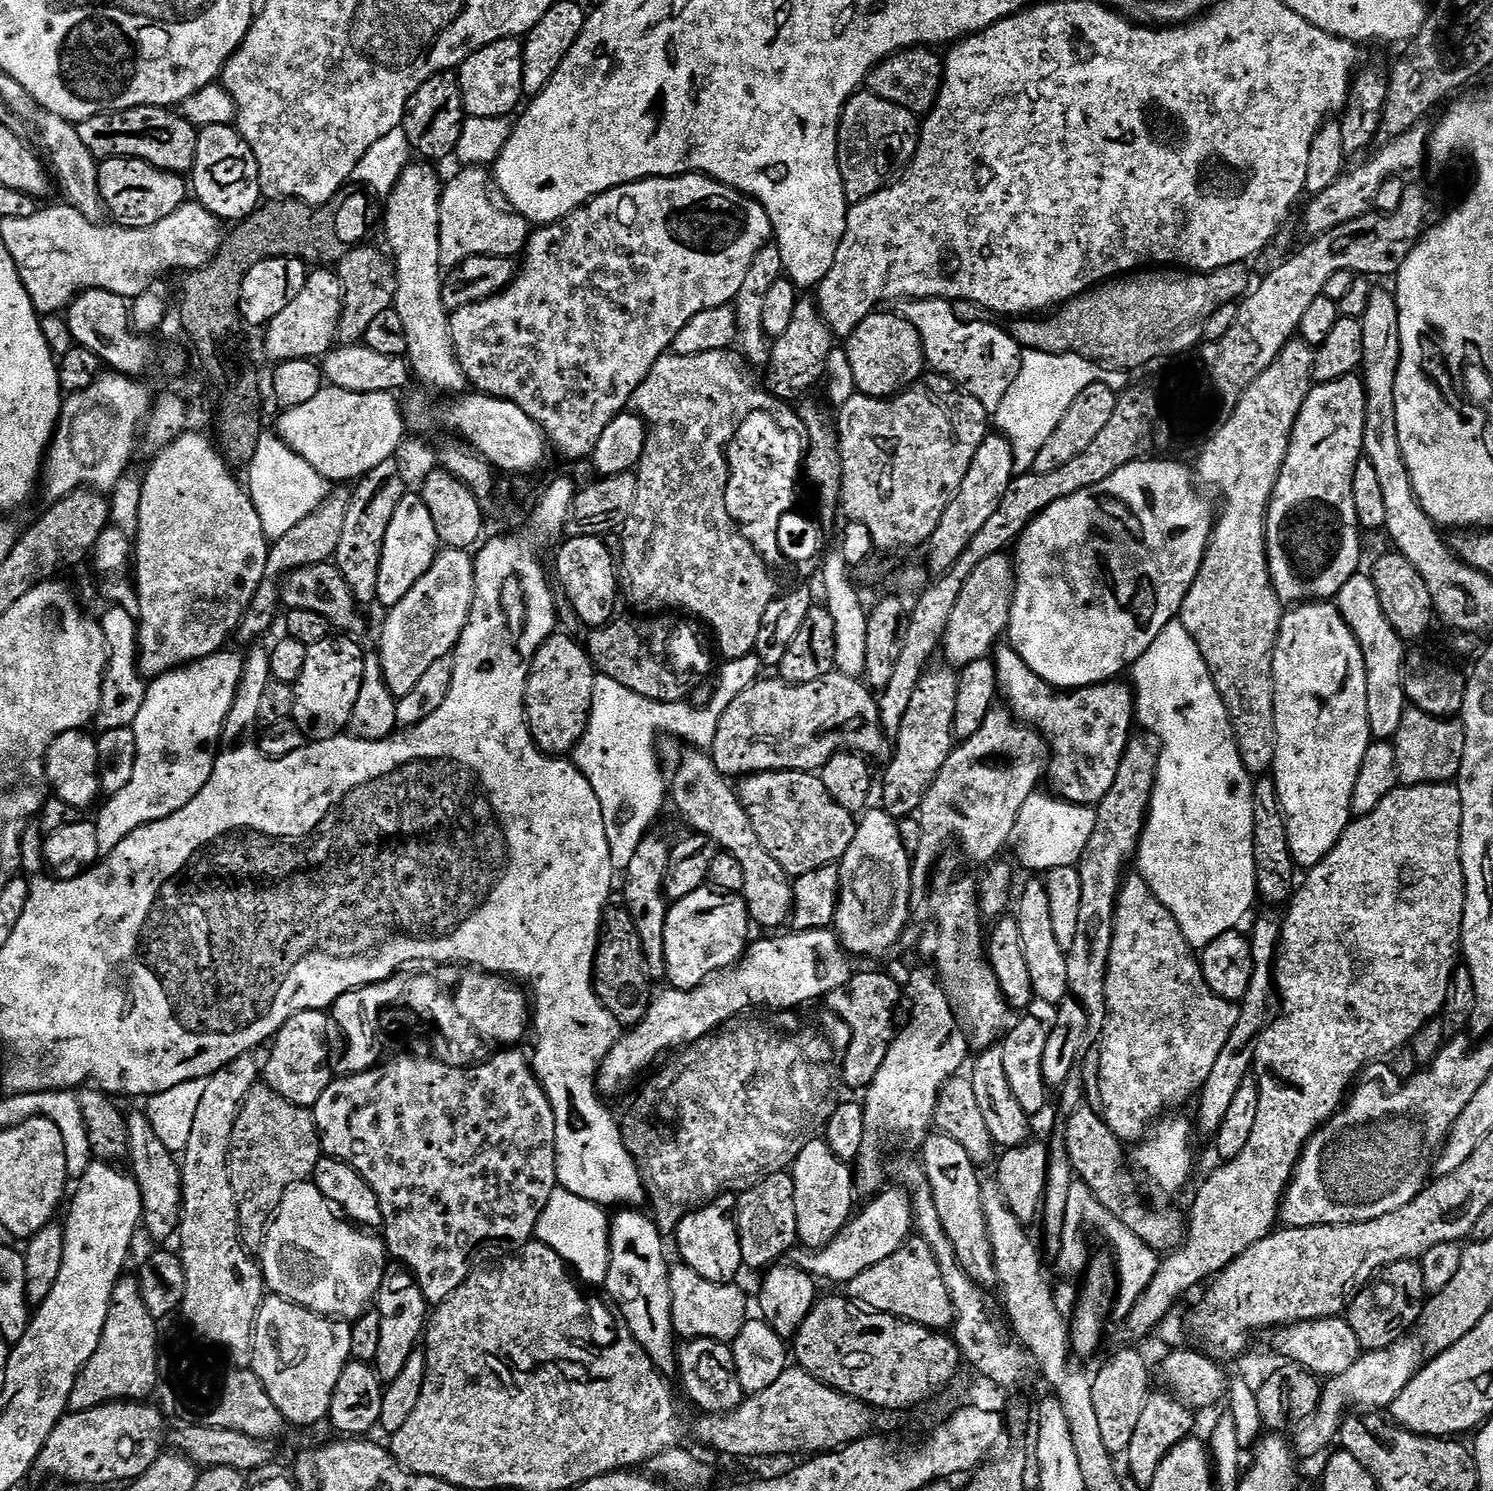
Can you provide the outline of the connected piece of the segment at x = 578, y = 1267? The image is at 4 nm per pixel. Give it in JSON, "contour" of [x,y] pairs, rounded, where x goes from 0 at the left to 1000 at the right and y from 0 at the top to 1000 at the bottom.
{"contour":[[[374,795],[371,801],[368,801],[368,806],[366,806],[366,812],[363,812],[360,817],[358,831],[370,837],[392,862],[404,862],[407,857],[410,846],[407,835],[409,816],[405,813],[407,812],[403,808],[392,806],[392,803],[387,803],[387,801],[382,801],[382,798]]]}

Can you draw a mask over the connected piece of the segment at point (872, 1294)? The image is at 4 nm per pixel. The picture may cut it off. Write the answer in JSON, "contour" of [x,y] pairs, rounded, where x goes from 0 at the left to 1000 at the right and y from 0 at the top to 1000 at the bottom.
{"contour":[[[616,830],[608,831],[596,844],[588,846],[588,849],[583,849],[583,852],[577,852],[575,857],[567,861],[567,869],[585,880],[593,880],[625,892],[637,891],[640,884],[626,840]]]}

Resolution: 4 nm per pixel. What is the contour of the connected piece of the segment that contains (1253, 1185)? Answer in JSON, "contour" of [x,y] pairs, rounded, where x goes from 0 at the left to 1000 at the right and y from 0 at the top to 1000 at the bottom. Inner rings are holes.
{"contour":[[[975,525],[953,526],[942,529],[936,527],[918,546],[906,549],[902,557],[899,559],[896,567],[891,570],[891,573],[884,579],[877,583],[876,588],[867,596],[867,600],[862,607],[863,615],[859,615],[857,623],[857,635],[855,636],[853,647],[853,663],[857,665],[858,681],[853,683],[845,691],[844,697],[841,699],[841,710],[840,712],[840,724],[844,731],[843,736],[843,750],[840,752],[840,758],[837,760],[837,766],[829,777],[818,780],[815,786],[812,786],[806,791],[806,795],[801,799],[801,805],[798,808],[798,816],[794,818],[794,828],[792,834],[786,840],[783,840],[777,846],[775,854],[770,858],[767,867],[760,873],[756,883],[752,887],[753,893],[758,899],[764,899],[775,893],[777,887],[782,884],[783,880],[788,877],[788,871],[795,868],[798,864],[803,865],[807,860],[817,855],[820,850],[827,846],[840,833],[845,833],[856,821],[857,808],[860,800],[865,793],[865,787],[868,785],[868,780],[873,773],[873,768],[883,757],[894,748],[904,732],[903,724],[910,722],[911,720],[920,712],[926,712],[927,708],[935,706],[942,701],[952,691],[956,684],[961,684],[965,681],[966,677],[970,672],[973,653],[977,649],[977,636],[979,635],[978,622],[981,615],[981,581],[978,572],[978,560],[979,559],[979,533]]]}

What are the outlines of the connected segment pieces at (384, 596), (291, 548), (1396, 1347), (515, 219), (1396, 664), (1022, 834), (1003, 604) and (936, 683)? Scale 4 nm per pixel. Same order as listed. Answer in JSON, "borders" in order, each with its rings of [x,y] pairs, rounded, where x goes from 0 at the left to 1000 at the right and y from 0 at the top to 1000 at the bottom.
{"borders":[[[[271,329],[269,337],[264,342],[264,347],[261,347],[261,353],[259,355],[259,364],[256,364],[256,380],[253,380],[253,396],[252,402],[257,404],[258,408],[263,408],[275,396],[277,396],[277,390],[288,382],[292,376],[296,366],[293,361],[293,355],[291,355],[291,347],[289,346],[285,337],[278,329]]],[[[228,326],[214,337],[213,342],[210,342],[197,355],[192,355],[189,361],[182,363],[180,368],[180,376],[178,377],[177,389],[174,391],[167,406],[163,410],[163,414],[161,416],[159,427],[163,429],[171,431],[174,426],[185,416],[185,408],[188,407],[188,392],[188,388],[196,384],[198,381],[208,380],[208,378],[219,378],[224,374],[226,369],[226,363],[229,361],[229,352],[232,348],[232,339],[234,339],[235,329],[232,327]]],[[[938,897],[926,905],[914,907],[910,911],[910,913],[904,916],[904,919],[901,919],[899,922],[886,926],[884,940],[880,948],[877,948],[874,952],[867,956],[865,961],[866,963],[864,966],[869,977],[881,977],[891,966],[893,968],[896,965],[900,950],[906,946],[927,946],[932,942],[934,938],[936,938],[936,935],[948,924],[948,921],[952,917],[952,901],[943,898],[946,897]]],[[[311,111],[295,130],[295,176],[298,180],[306,180],[312,173],[318,172],[348,172],[354,163],[355,151],[351,145],[334,140],[327,129],[328,118],[324,112]]],[[[914,384],[906,386],[897,396],[894,404],[902,420],[904,420],[915,444],[915,482],[918,484],[919,496],[932,497],[932,494],[936,492],[936,487],[939,487],[940,476],[944,474],[940,465],[942,431],[935,425],[934,420],[928,417],[918,386]]],[[[695,530],[689,535],[684,545],[682,546],[681,553],[677,561],[677,565],[679,567],[681,566],[681,575],[691,584],[691,586],[701,586],[711,581],[723,580],[734,553],[733,541],[717,539],[707,533],[700,531]]],[[[671,370],[662,373],[646,390],[631,430],[631,440],[632,437],[636,446],[645,447],[660,442],[668,430],[674,425],[680,394],[680,382],[678,376],[674,373]]],[[[622,447],[610,468],[610,474],[604,481],[604,487],[599,495],[600,502],[597,504],[597,510],[592,518],[592,544],[601,549],[610,548],[616,545],[616,539],[620,531],[625,527],[628,518],[639,502],[639,474],[642,471],[641,449]]]]}

